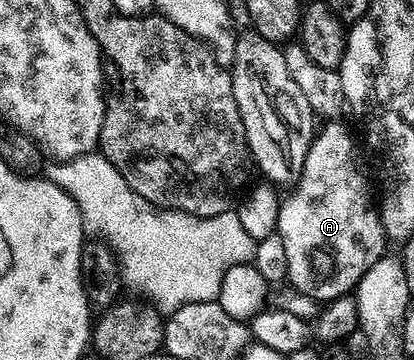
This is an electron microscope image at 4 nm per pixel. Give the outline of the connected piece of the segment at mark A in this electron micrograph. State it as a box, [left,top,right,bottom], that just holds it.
[276,120,380,303]

